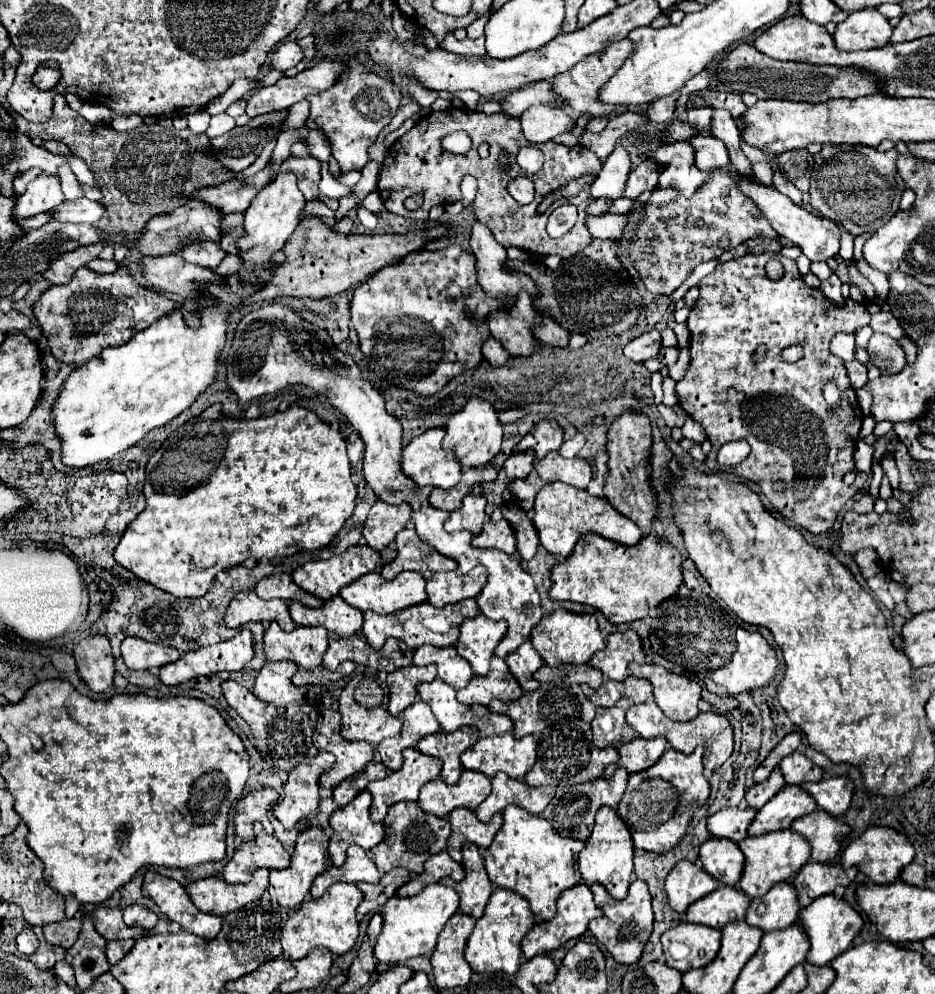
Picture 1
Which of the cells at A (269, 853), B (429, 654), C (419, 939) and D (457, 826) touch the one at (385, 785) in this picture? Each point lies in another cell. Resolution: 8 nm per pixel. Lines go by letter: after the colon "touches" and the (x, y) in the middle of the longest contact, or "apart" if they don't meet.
A: apart
B: apart
C: apart
D: apart

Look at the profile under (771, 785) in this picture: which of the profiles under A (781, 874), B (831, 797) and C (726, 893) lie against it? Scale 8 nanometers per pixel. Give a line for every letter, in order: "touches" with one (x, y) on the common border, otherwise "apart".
A: apart
B: apart
C: apart

